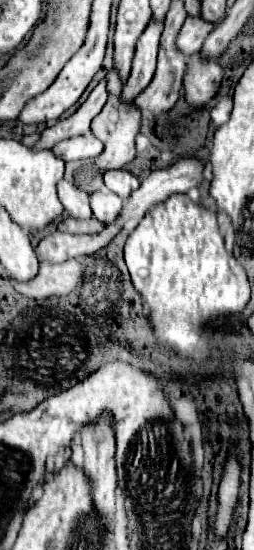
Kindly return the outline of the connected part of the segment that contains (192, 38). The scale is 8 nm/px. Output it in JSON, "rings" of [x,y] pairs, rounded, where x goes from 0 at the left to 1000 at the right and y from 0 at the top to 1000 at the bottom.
{"rings":[[[732,31],[693,78],[748,104],[756,96],[795,89],[795,78],[803,78],[811,64],[827,64],[827,56],[843,49],[850,45],[843,42],[811,42],[811,35],[748,35],[748,31]]]}

